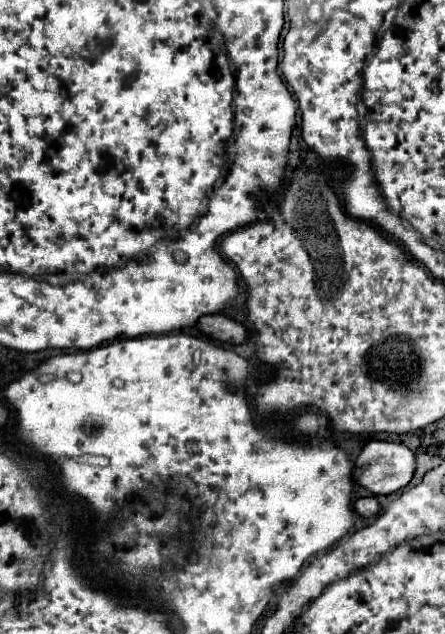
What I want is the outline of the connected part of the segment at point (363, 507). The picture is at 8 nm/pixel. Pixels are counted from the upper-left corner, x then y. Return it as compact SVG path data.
M359 498L357 502L355 502L355 510L361 514L361 516L365 516L365 518L369 518L369 516L377 516L377 512L381 510L381 506L379 506L379 502L377 502L377 498Z

